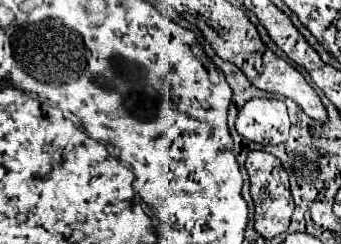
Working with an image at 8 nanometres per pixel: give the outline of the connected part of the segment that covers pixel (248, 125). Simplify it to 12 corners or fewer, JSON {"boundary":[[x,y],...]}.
{"boundary":[[253,98],[235,120],[257,144],[287,140],[283,100]]}

